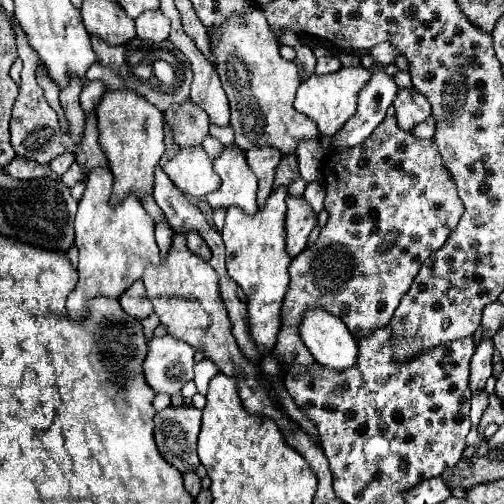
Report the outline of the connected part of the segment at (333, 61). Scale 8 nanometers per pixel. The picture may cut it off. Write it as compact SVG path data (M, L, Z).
M319 57L315 75L327 75L327 73L335 73L339 69L341 69L341 61L337 57Z

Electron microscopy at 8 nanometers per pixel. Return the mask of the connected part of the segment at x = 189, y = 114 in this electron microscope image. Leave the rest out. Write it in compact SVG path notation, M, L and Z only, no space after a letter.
M193 101L181 103L181 107L169 107L163 113L165 123L171 127L173 139L179 147L195 147L207 137L209 119L201 107L193 107Z

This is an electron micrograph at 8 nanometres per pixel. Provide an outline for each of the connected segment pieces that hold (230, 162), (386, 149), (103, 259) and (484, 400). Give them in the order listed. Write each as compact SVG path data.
M223 147L223 151L215 157L213 165L215 165L217 175L221 177L221 187L207 195L209 205L211 207L223 207L223 209L235 205L235 207L241 207L245 213L255 213L259 209L257 199L255 199L255 195L257 195L257 177L253 175L251 167L245 163L245 153L241 153L239 147Z
M387 117L385 123L381 123L361 145L345 151L331 149L325 159L323 181L327 191L323 203L329 213L327 225L321 229L317 243L297 255L289 265L291 283L281 309L281 331L273 347L277 361L283 361L285 365L311 365L315 361L297 333L305 309L325 307L341 317L347 329L357 337L369 335L369 331L387 325L397 303L405 291L409 291L421 263L433 251L443 247L461 217L461 199L449 171L445 171L445 165L441 163L437 145L431 139L417 139L401 131L395 117Z
M97 167L87 175L87 185L83 191L83 197L79 201L79 211L75 217L75 247L79 249L79 281L77 287L71 291L67 297L67 311L73 315L73 319L85 315L85 303L93 299L95 295L109 295L109 297L119 297L133 281L141 279L143 275L143 263L159 263L159 247L155 243L153 235L153 219L151 215L143 209L139 199L125 199L125 203L113 205L111 199L111 189L113 189L113 173L109 167Z
M477 391L477 395L471 397L471 415L469 417L471 417L473 425L479 425L487 405L489 405L489 393L487 391Z

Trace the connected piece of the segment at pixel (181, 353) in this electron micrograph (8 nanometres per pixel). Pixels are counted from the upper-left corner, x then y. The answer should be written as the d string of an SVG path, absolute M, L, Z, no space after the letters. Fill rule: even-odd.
M165 335L149 341L149 353L143 363L145 379L155 393L179 393L193 379L195 349L181 339Z

